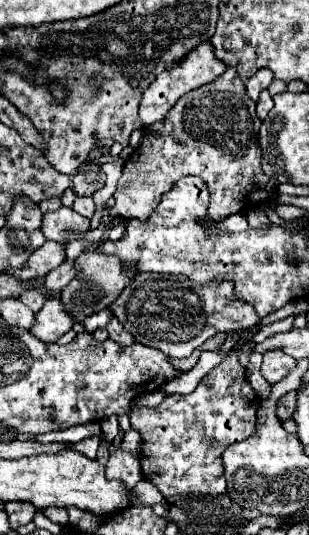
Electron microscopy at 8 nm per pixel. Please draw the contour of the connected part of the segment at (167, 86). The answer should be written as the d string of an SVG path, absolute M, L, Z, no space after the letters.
M210 41L200 43L198 47L194 47L190 53L186 53L176 65L172 65L170 69L162 71L154 83L148 87L148 91L144 91L142 101L140 101L140 121L144 127L156 123L156 121L164 121L164 117L168 115L168 111L174 107L174 103L186 95L192 89L198 89L204 83L214 81L218 75L222 75L226 71L226 65L214 55L214 47Z

